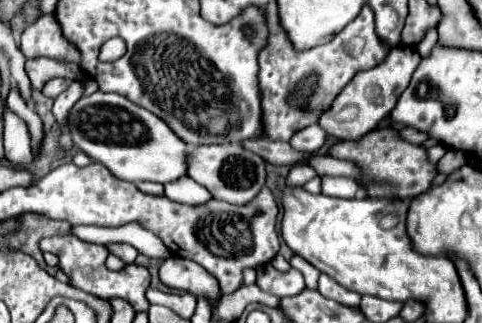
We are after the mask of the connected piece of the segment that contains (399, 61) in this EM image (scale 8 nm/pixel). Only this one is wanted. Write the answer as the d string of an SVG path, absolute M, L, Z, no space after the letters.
M405 45L391 49L381 65L355 75L355 79L335 97L331 107L319 115L319 125L325 129L327 135L333 135L337 139L359 139L361 135L373 131L377 123L391 113L397 103L397 95L407 89L419 61L421 57L417 49L411 51L411 47Z

